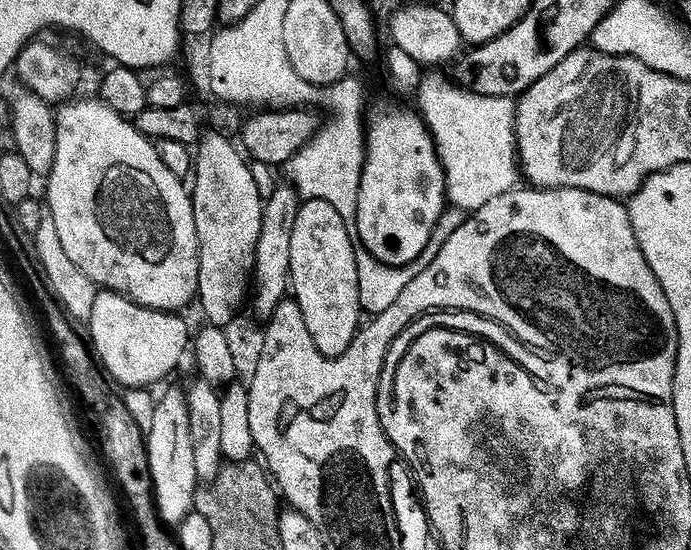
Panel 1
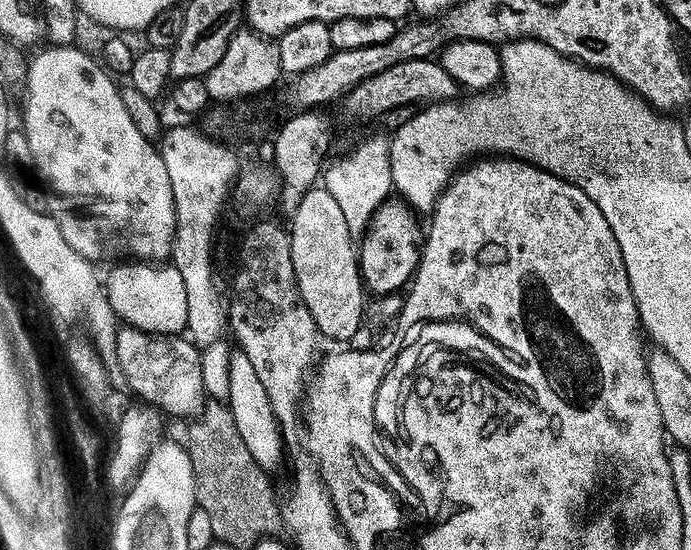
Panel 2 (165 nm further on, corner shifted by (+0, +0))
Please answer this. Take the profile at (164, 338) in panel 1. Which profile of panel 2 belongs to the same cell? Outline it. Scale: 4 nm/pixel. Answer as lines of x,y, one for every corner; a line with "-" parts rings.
120,262
117,268
106,272
106,295
110,306
116,311
117,317
125,325
136,327
144,332
158,335
172,335
183,333
187,329
187,306
185,287
178,270
168,262

